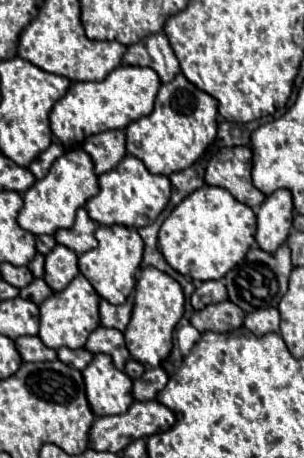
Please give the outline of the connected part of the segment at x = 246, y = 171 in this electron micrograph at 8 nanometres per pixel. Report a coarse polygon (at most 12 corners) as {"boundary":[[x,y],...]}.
{"boundary":[[223,147],[205,183],[257,209],[265,195],[251,183],[253,151]]}

